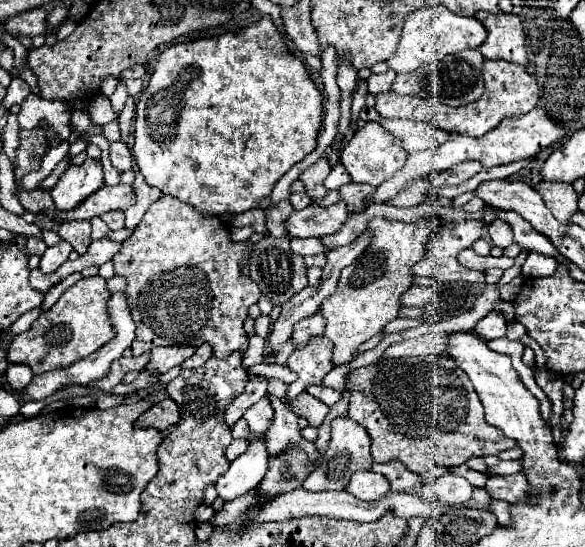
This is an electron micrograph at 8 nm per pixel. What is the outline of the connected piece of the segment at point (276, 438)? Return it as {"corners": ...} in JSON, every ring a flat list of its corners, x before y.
{"corners":[[269,397,275,409,275,417,273,417,273,425,269,427,269,433,265,435,265,443,267,443,267,451,269,457,277,457,281,455,287,447,295,445,299,447,303,453,307,453,309,463,317,463,321,461,319,451,315,449,313,443,305,441,299,433,297,427,297,417,291,413,291,409,279,399,279,397]]}

